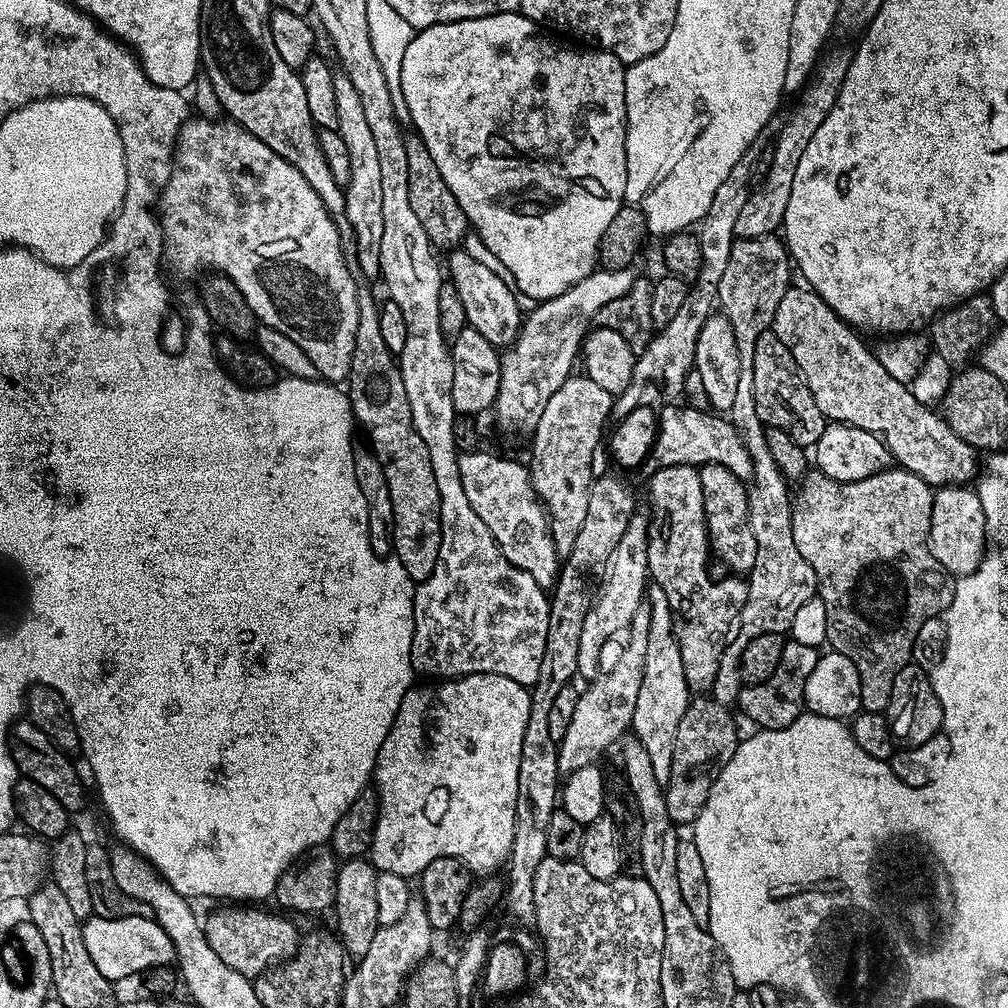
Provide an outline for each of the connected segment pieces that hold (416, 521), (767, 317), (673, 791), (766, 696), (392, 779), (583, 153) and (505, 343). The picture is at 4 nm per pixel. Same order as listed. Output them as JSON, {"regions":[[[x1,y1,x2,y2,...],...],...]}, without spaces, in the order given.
{"regions":[[[357,283,358,294,358,334,354,334,354,358,352,370,346,381,346,391,352,403,352,414,357,425,364,427,368,435,370,451,378,458,382,466,382,474,386,474,386,486,390,486,390,506,394,506,394,530,392,531,392,547,395,559,406,566,406,574,414,582,430,578,434,566,438,562,438,550,442,542,440,529,440,499,438,486,434,482,434,470,430,467,430,450,426,450,426,442,414,430,414,414,410,414,410,401,406,399,406,385,402,382,400,365,382,338,379,316,381,305,372,297,369,285]],[[773,234,753,240,737,239,730,250,730,263,718,286,718,308,727,317,730,326,734,326,734,342,738,342,740,363,738,391,734,393,730,419,753,459,753,476,746,491,748,525,750,530,754,530,758,554,754,554,754,566,746,576,748,597,738,621,741,645,749,644,758,638,758,634,787,633,794,622,794,613,818,592,814,570,810,562,802,558,794,543,789,481,776,468,773,455,766,446,766,425,762,419,762,410,754,402,754,346,758,338,762,338,762,334,771,329,774,310,778,310,778,302,782,302,782,294,786,294,791,276,794,276,794,272,790,267,788,249,783,239]],[[696,698,689,703,686,714,682,714,682,722,678,722,678,734,674,738,674,762,670,762,670,782,663,785,666,798,666,810,670,810,670,818,678,826,695,824,698,814,702,814,702,806,706,806,706,798,718,778,718,774,730,762,738,743,736,736,736,720,731,716,729,705,720,704,711,698]],[[785,639,782,662,778,662,778,670,774,670,774,674,770,674,766,682,744,684,741,687,738,708,744,711,745,718,753,720,755,727,760,730,778,730,790,726,790,722,797,720,805,711,806,678,810,678,814,666,818,666,820,655,814,646,802,646,802,642]],[[470,674,469,676,457,676,454,680,441,679,439,682,424,682,424,685,414,686,405,694,400,703,400,709,396,715,396,720,392,723,392,729,386,734,386,742,382,742,382,746,378,750,378,758,376,759,376,770,374,773,374,791,376,799,380,802,378,810,378,822,374,826,374,838,372,839,372,847,370,849,370,859,377,872,385,872,386,874,398,874,405,878,419,877,421,872,426,870,426,866,430,866,430,862,434,862,438,858,454,858,467,864,469,873,475,874,480,878,488,878,491,872,496,872,505,867,508,855,510,854,510,846,514,842,514,802,518,802,518,762,522,762,522,738,526,734,526,722,530,722,530,702,532,701,531,691,525,685,514,682,514,678,502,678,502,674]],[[499,12,493,16,483,16,482,18,470,18,469,20,459,20,458,22,446,22,445,24,435,24,429,28,419,29,413,35,411,42,406,46,406,54,402,57,402,104,408,107,408,116,412,119,415,135,430,150,430,155,434,157,434,162,438,165,438,174,442,174,446,186,450,186,450,194,454,194,454,198,458,198,458,206,462,206,462,210,466,214,471,231,477,232,486,247,495,255,497,261,506,266,506,270,510,270,513,275,514,288,517,293,529,295,536,301,549,300,558,294,562,294,566,290,570,290,570,286,574,286,578,282,582,282,582,278,586,278,591,272,597,271,598,268,598,249,600,247,600,239,602,234,606,234,606,226,610,226,614,214,618,214,618,210,625,207,626,201,624,191,626,190,626,78,624,77,626,66,618,57,609,52,604,52,600,48,591,46,576,46,580,48,567,48,564,44,559,44,556,40,551,40,537,24,530,18,526,18,517,12]],[[452,250,447,256,446,276,461,299,467,327,478,330,478,334,482,334,482,338,486,338,486,342,490,342,498,350,507,349,515,342,522,323,522,311,516,301,517,293,513,286,502,282,502,278,498,278,494,270,482,265,466,251]]]}

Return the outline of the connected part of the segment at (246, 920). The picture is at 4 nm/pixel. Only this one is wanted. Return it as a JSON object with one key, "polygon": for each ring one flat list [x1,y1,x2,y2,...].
{"polygon":[[224,906,221,912,212,912,203,921,204,937,210,942,210,950,230,966,230,970,238,970,238,974,255,978,267,972,277,962,283,962,295,953,301,943,301,933,296,933,296,928,287,920,289,917,275,916,272,912,263,912,260,906]]}

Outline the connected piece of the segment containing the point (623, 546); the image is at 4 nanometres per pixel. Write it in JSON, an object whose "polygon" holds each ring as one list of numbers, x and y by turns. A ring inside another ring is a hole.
{"polygon":[[634,514,622,534,618,546,614,546,610,559,606,561,604,577,600,579,600,587,596,590,596,599,590,606,590,614,586,614,586,623,582,625,582,639,578,645,577,673,585,676,585,681,596,679,601,671,600,655,608,644,611,636,616,636,620,631,631,625,634,614,642,607,646,600,646,589,650,583,648,575,648,521,644,515]]}

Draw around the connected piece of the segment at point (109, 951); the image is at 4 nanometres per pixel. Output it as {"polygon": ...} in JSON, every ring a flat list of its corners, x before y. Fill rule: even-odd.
{"polygon":[[92,915,83,921,84,945,96,969,109,982,116,984,151,968,167,967,175,961,176,950,170,936,153,917,128,915,126,918,108,919]]}

